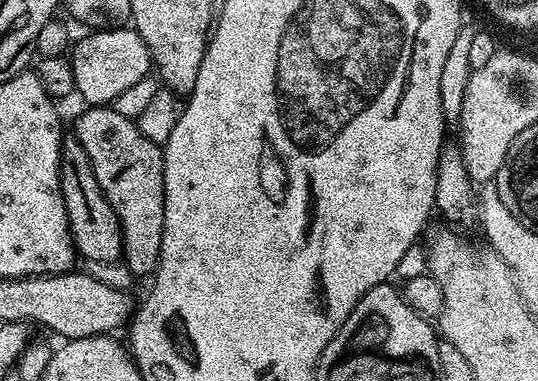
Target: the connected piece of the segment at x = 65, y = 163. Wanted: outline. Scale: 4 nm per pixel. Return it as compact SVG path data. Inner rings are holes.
M69 137L64 140L61 149L61 196L63 205L67 209L69 218L69 231L73 234L73 246L76 254L85 259L89 259L90 264L97 263L116 263L122 258L123 248L121 245L121 226L95 177L95 169L79 141L75 137Z

